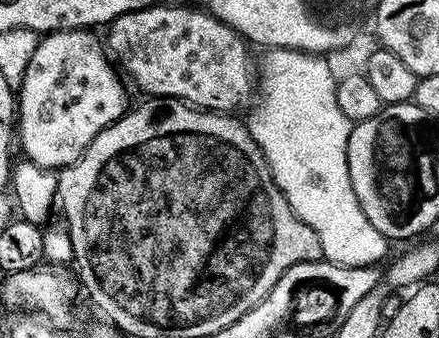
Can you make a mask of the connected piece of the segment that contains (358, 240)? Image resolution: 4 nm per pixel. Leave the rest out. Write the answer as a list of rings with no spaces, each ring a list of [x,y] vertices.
[[[274,49],[260,65],[260,84],[256,89],[256,100],[249,110],[250,118],[244,124],[254,142],[260,147],[268,163],[270,173],[278,184],[278,190],[292,207],[292,211],[320,239],[322,256],[332,264],[359,269],[362,266],[377,266],[386,253],[388,238],[372,223],[352,191],[352,179],[348,175],[348,139],[352,122],[336,104],[336,73],[330,70],[325,56],[304,53],[297,49]]]

